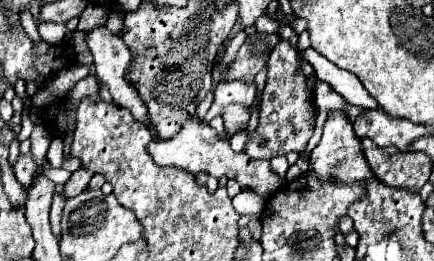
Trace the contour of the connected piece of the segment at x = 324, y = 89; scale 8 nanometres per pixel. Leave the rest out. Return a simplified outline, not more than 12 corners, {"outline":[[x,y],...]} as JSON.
{"outline":[[317,80],[314,103],[319,114],[304,151],[310,158],[329,111],[342,110],[351,123],[365,109],[348,104],[327,83]]}

